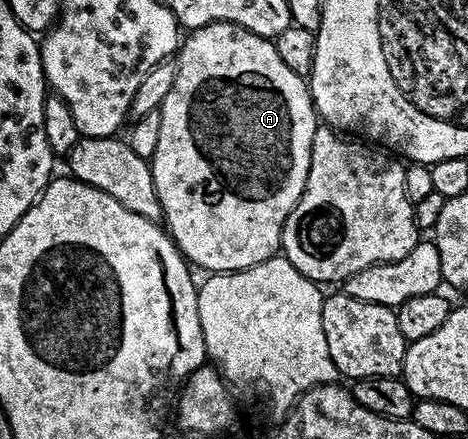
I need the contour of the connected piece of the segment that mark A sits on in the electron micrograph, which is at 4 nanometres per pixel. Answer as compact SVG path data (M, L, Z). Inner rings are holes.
M210 23L204 27L196 27L191 35L182 40L177 52L173 89L165 93L165 101L159 106L161 113L161 141L157 141L157 153L149 160L153 181L157 189L157 197L163 206L163 219L166 230L176 247L183 253L188 264L196 268L204 267L207 273L222 273L225 271L244 271L247 267L265 261L270 255L280 250L283 238L283 222L297 205L301 193L305 189L305 181L309 173L313 133L317 126L315 102L311 99L311 89L308 80L302 75L293 73L281 56L277 53L274 42L262 39L261 36L237 26L235 23Z

